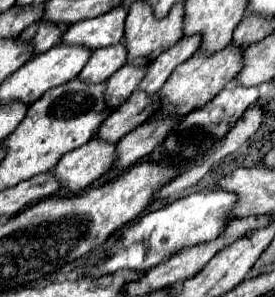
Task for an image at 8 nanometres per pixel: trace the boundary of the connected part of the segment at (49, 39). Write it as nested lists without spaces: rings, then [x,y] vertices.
[[[35,22],[31,28],[21,32],[19,40],[21,42],[31,42],[33,52],[41,54],[41,52],[47,52],[51,46],[55,46],[59,42],[65,28],[67,26],[55,26],[55,24],[49,24],[49,22]]]

